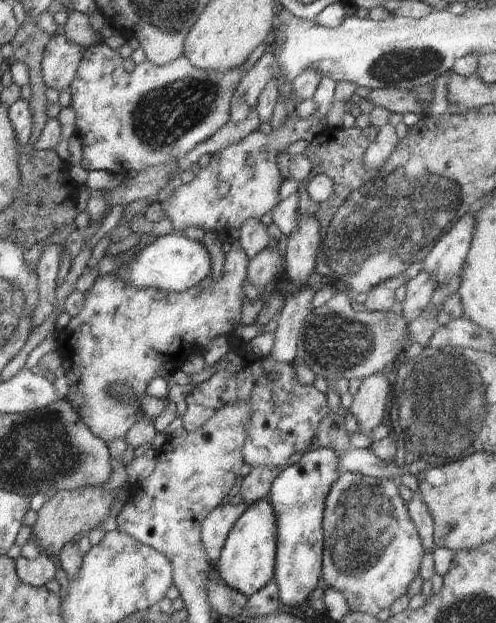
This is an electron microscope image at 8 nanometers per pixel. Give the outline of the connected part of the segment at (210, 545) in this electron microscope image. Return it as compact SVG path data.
M225 503L213 509L201 521L201 545L205 549L205 559L210 564L217 562L227 535L247 509L245 503L237 503L237 506Z

